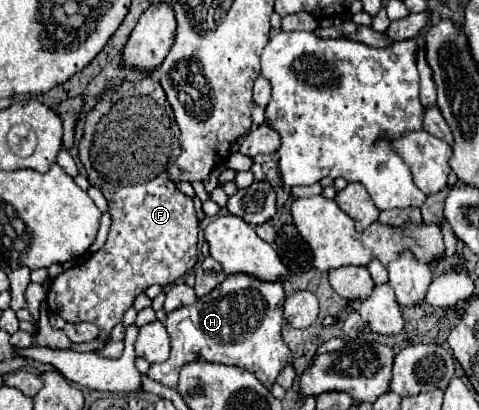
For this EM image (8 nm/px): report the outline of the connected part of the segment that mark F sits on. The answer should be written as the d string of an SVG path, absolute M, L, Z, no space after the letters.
M145 76L139 82L125 82L113 94L107 88L103 100L87 114L85 134L79 144L79 158L87 170L91 186L99 188L109 202L111 230L105 246L89 256L83 264L73 266L53 278L47 292L49 312L61 316L65 322L93 322L101 330L101 338L107 338L111 328L121 322L133 300L153 284L173 284L185 276L197 262L197 214L193 200L181 194L167 176L167 162L179 154L177 146L179 128L165 100L161 84L153 76Z

